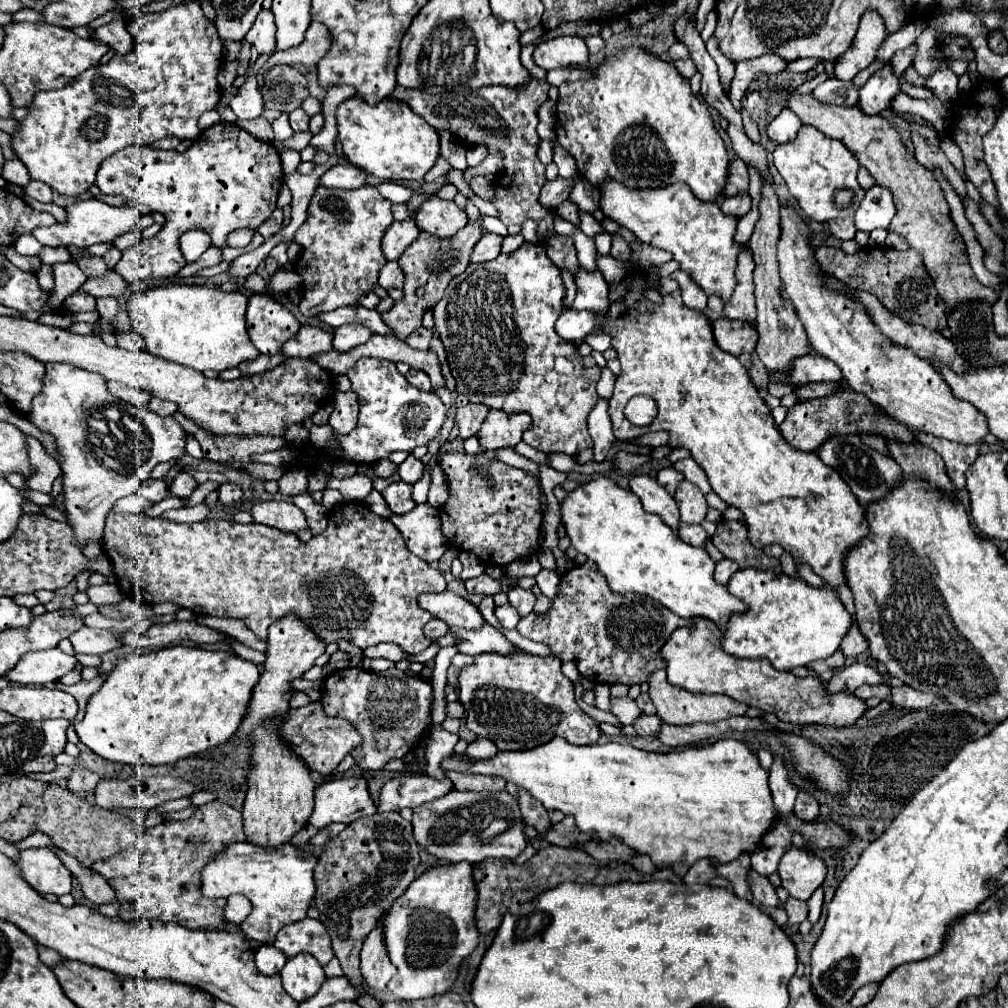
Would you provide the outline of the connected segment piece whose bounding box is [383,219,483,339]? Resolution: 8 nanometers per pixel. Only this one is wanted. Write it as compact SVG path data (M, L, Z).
M477 219L477 223L469 223L455 237L449 239L439 239L439 237L431 237L429 233L421 233L405 249L405 253L399 259L399 265L405 271L405 285L403 285L405 297L401 301L395 301L391 311L383 313L385 323L395 331L397 339L405 339L411 331L421 327L425 309L433 309L437 301L443 297L449 281L465 271L465 267L469 265L471 249L481 239L481 229L483 229L481 219Z

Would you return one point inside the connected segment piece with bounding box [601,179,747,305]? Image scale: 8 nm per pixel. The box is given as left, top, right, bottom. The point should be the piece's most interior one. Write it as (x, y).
(701, 239)

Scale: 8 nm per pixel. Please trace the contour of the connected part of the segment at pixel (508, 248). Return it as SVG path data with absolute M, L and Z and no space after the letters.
M521 234L509 235L503 240L501 252L505 254L511 253L517 250L524 242L525 240Z

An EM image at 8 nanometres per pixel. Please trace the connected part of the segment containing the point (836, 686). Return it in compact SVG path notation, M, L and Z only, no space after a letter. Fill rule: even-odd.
M853 663L849 667L843 667L837 671L829 681L825 681L825 691L827 693L837 693L837 691L849 691L853 693L861 685L879 685L883 683L881 675L863 663Z

